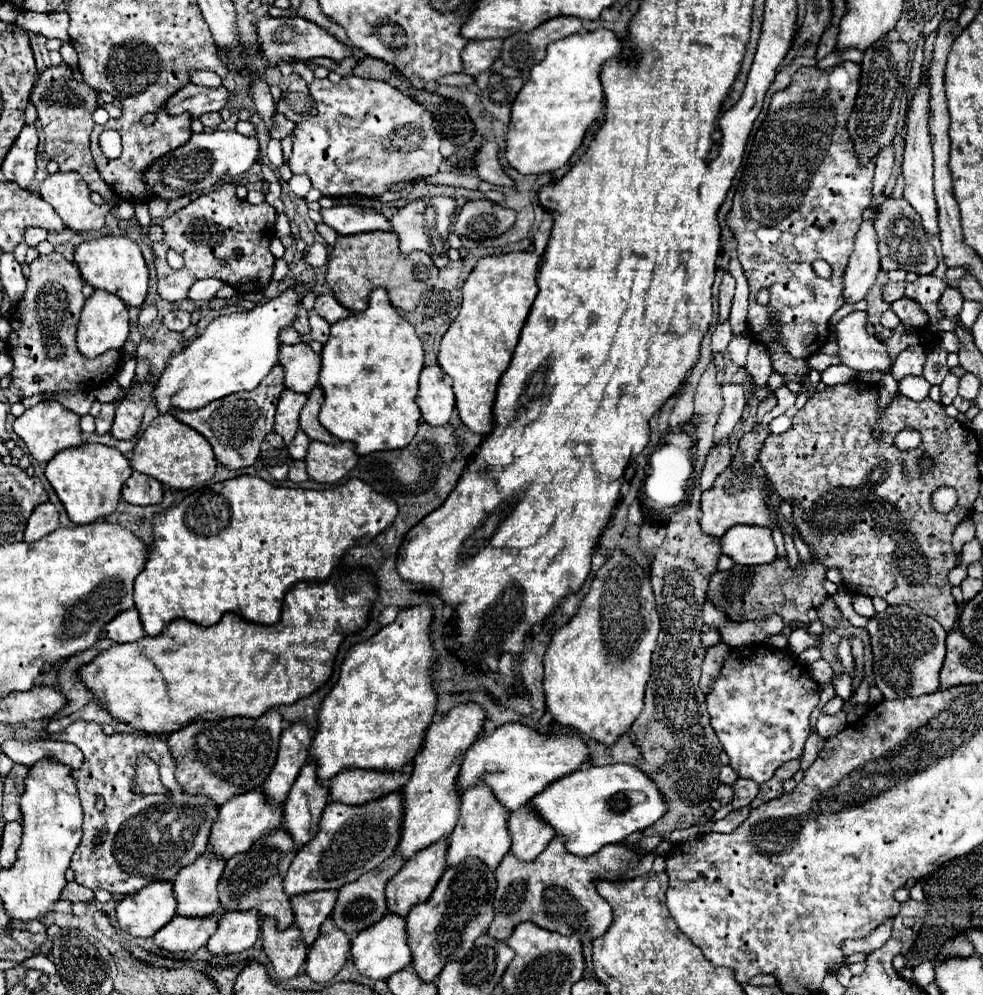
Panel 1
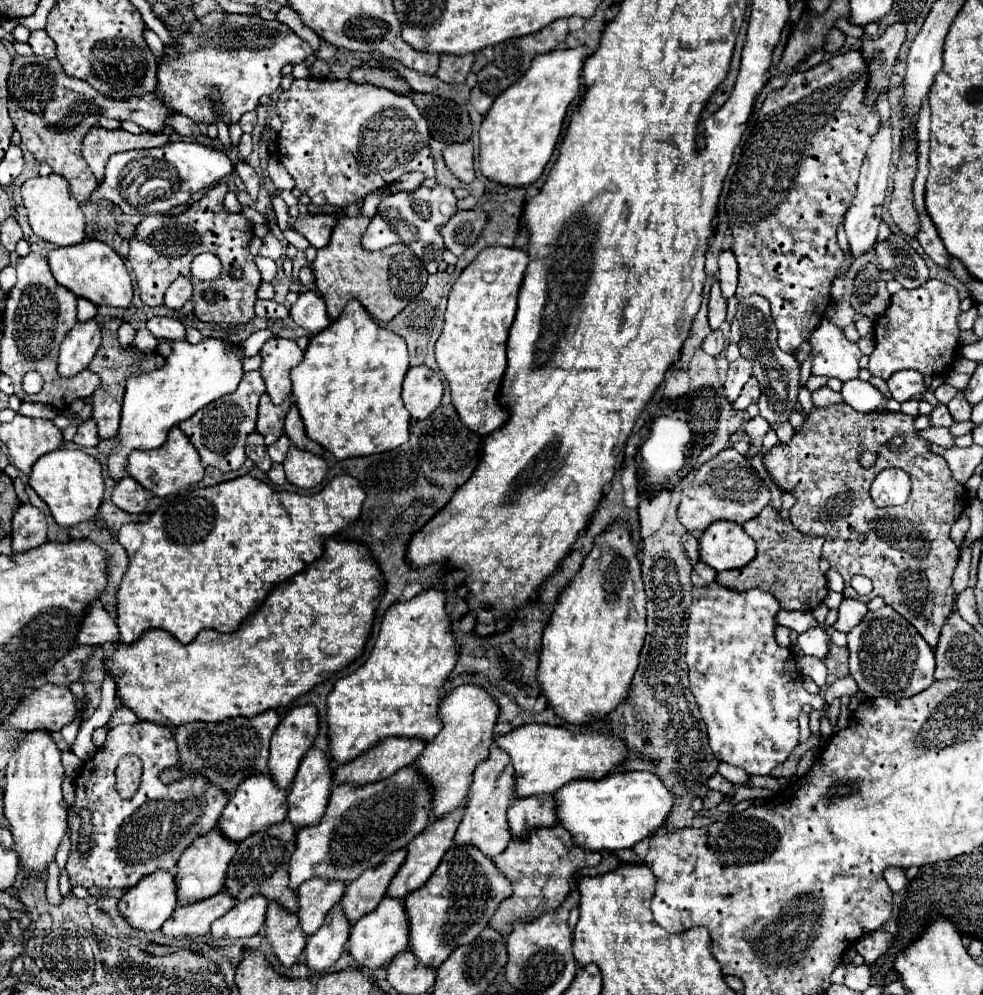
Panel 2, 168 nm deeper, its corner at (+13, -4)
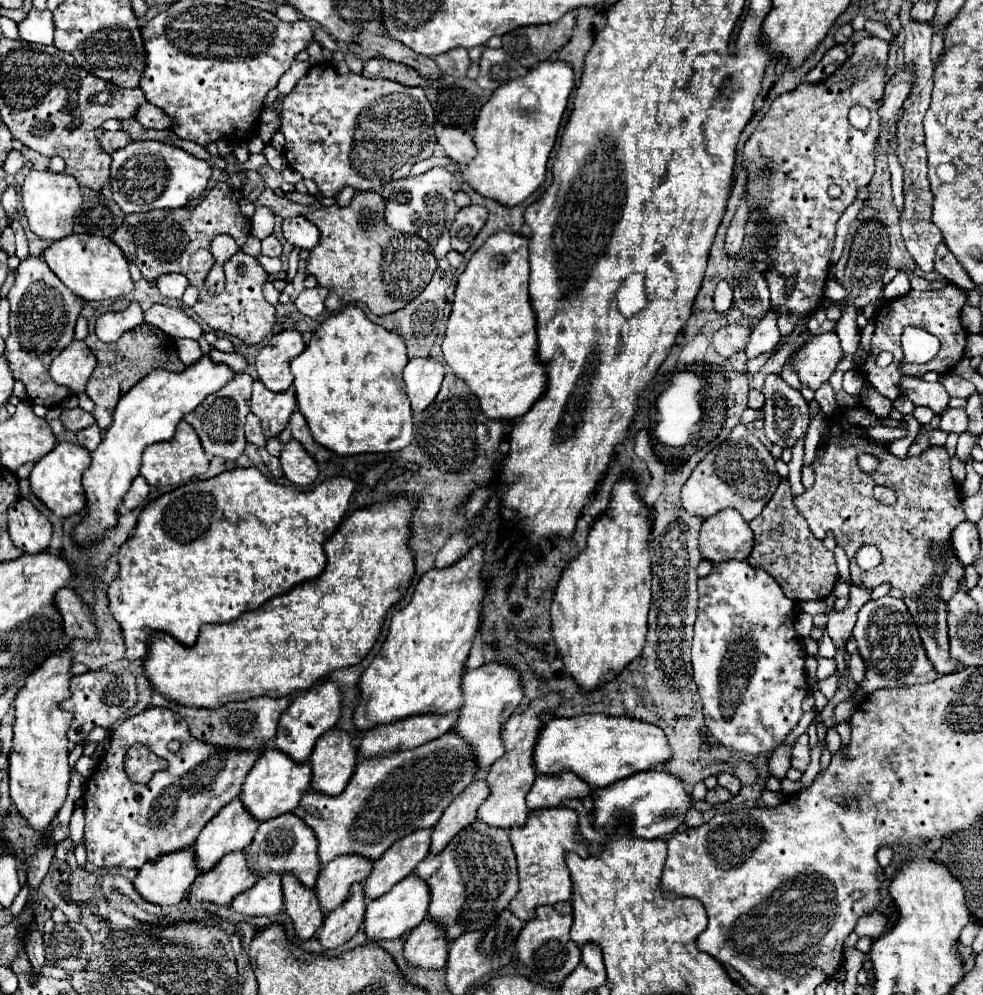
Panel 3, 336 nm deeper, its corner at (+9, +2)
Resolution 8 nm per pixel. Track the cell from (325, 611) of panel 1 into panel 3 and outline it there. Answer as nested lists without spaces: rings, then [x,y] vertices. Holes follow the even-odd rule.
[[[402,496],[344,518],[330,540],[324,542],[328,562],[320,576],[264,602],[260,608],[242,614],[238,620],[228,624],[204,624],[192,648],[180,644],[166,632],[154,632],[144,656],[146,680],[152,684],[154,692],[180,706],[222,708],[228,702],[258,696],[296,696],[312,688],[330,672],[362,662],[380,636],[388,608],[402,598],[414,576],[414,558],[410,558],[410,550],[406,550],[412,512],[414,498]]]

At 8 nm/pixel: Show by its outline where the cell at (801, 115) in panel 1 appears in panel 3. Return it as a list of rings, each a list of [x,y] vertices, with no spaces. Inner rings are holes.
[[[874,36],[862,38],[854,44],[852,56],[834,74],[816,84],[804,82],[796,90],[780,94],[744,146],[742,168],[746,172],[746,200],[760,210],[760,228],[768,230],[768,234],[760,234],[760,248],[768,254],[768,270],[764,272],[764,278],[768,280],[772,310],[778,312],[778,328],[782,336],[790,334],[800,320],[812,316],[822,306],[836,222],[872,180],[874,138],[878,138],[878,106],[884,92],[884,68],[888,50],[890,44],[886,40]],[[858,104],[866,106],[872,114],[872,122],[866,130],[856,130],[848,122],[848,110]],[[830,186],[840,186],[842,194],[838,198],[830,198]],[[792,276],[796,278],[796,282],[792,294],[786,296],[786,284]]]

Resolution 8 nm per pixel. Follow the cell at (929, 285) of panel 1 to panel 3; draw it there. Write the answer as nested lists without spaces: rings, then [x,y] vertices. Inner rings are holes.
[[[948,282],[944,288],[940,290],[924,290],[924,292],[916,292],[910,290],[906,296],[894,298],[894,300],[886,300],[876,316],[874,316],[874,338],[872,338],[872,354],[870,358],[862,364],[860,372],[864,374],[864,378],[886,398],[896,400],[900,396],[900,388],[898,388],[898,380],[902,378],[902,374],[912,374],[912,376],[922,376],[924,372],[950,372],[960,358],[964,356],[964,346],[966,346],[966,330],[962,328],[960,322],[960,310],[966,304],[966,292],[962,288],[958,288],[956,284]],[[906,326],[918,326],[928,330],[930,334],[934,334],[940,340],[940,352],[934,356],[934,360],[926,362],[926,364],[904,364],[904,354],[902,354],[902,344],[900,344],[900,336],[904,332]]]

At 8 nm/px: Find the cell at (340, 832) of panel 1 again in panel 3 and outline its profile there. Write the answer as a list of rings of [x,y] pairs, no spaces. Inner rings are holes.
[[[448,732],[442,738],[406,752],[360,760],[340,796],[326,798],[324,794],[308,790],[294,808],[294,814],[300,816],[316,836],[320,866],[342,854],[378,860],[396,840],[416,830],[432,828],[444,808],[472,782],[474,762],[470,762],[470,750]]]

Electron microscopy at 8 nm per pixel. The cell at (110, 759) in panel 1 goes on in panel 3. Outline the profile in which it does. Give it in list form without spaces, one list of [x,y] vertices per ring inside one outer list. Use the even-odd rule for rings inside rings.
[[[148,708],[136,716],[130,716],[122,720],[120,725],[113,730],[111,746],[103,758],[101,758],[92,776],[86,782],[86,792],[84,802],[84,818],[86,818],[86,828],[84,828],[84,844],[86,844],[86,856],[88,862],[96,868],[128,868],[128,870],[140,870],[142,864],[154,862],[162,854],[172,854],[190,848],[200,830],[228,804],[232,802],[240,790],[246,774],[254,766],[258,754],[234,754],[234,750],[218,750],[214,746],[206,746],[204,742],[194,742],[190,738],[186,722],[172,712],[170,708]],[[168,740],[180,740],[182,748],[172,754],[166,744]],[[134,744],[146,744],[156,756],[168,760],[166,774],[154,774],[150,784],[130,784],[128,776],[124,774],[124,754],[126,750]]]

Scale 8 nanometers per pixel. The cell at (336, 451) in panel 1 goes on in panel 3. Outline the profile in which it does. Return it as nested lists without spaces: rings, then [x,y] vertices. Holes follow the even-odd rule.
[[[294,438],[284,446],[284,450],[280,454],[280,464],[282,464],[284,476],[290,482],[300,484],[300,486],[312,484],[320,474],[316,460]]]

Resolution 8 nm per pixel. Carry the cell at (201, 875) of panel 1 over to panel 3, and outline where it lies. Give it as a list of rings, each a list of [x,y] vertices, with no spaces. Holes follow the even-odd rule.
[[[238,798],[230,802],[230,806],[226,806],[218,818],[214,818],[214,822],[208,822],[202,828],[202,834],[194,844],[198,872],[210,872],[230,852],[244,852],[252,842],[256,828],[258,822],[254,822],[254,818],[242,810],[242,802],[238,802]]]

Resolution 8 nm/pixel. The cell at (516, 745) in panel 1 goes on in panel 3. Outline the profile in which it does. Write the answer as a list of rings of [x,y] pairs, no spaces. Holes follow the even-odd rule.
[[[580,714],[574,718],[550,718],[544,722],[532,758],[536,772],[542,776],[572,772],[590,786],[608,786],[630,774],[666,762],[666,758],[670,758],[670,748],[662,730],[648,722],[630,720],[626,716]]]

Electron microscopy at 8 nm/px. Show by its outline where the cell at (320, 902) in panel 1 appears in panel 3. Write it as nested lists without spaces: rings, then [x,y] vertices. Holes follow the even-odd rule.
[[[336,858],[328,862],[316,880],[316,898],[322,914],[330,914],[342,900],[354,882],[362,882],[370,872],[372,862],[362,862],[362,858]]]

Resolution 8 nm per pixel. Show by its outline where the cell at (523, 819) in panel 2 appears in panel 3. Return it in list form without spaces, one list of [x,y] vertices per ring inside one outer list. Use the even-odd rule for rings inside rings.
[[[562,774],[562,778],[536,778],[532,790],[526,794],[528,810],[558,808],[568,798],[582,798],[590,794],[590,786],[574,774]]]

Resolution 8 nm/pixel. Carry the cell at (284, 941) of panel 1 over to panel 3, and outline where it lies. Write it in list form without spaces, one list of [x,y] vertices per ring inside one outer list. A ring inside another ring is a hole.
[[[282,876],[282,892],[284,892],[284,912],[290,916],[296,936],[300,940],[310,940],[324,922],[322,912],[318,910],[314,890],[298,886],[296,878]]]

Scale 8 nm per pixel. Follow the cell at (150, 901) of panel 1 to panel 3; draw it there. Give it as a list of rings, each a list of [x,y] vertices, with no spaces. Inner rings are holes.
[[[182,850],[182,854],[164,854],[156,862],[146,862],[134,880],[136,892],[150,904],[174,906],[178,904],[198,870],[194,870],[194,850]]]

